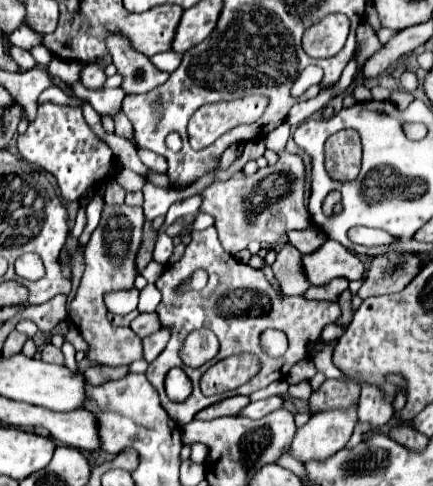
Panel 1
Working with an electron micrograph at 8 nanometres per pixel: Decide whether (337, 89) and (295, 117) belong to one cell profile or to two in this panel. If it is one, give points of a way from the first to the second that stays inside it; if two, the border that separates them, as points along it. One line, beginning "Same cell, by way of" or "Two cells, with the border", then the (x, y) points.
Same cell, by way of (317, 104)

